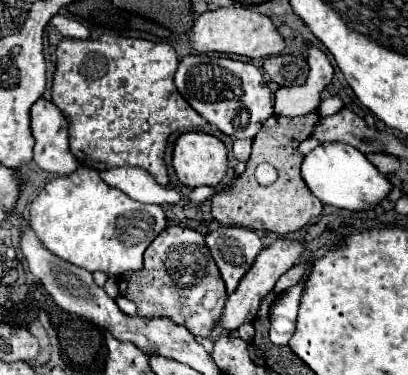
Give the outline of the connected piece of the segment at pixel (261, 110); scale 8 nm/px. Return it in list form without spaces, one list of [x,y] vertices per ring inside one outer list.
[[[188,55],[180,59],[176,71],[176,87],[180,95],[208,123],[216,125],[224,135],[234,139],[254,139],[262,123],[274,115],[272,91],[258,67],[246,61],[210,55]]]

